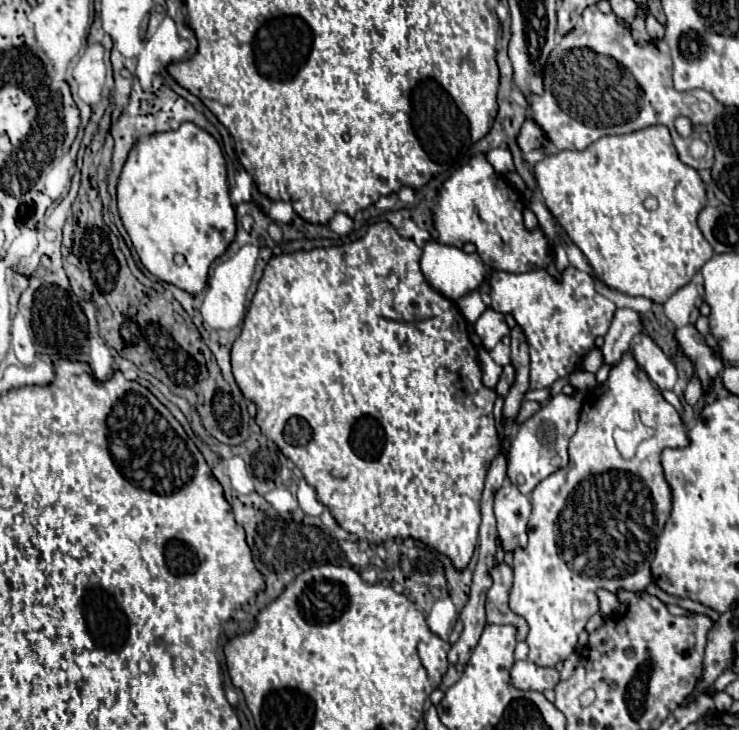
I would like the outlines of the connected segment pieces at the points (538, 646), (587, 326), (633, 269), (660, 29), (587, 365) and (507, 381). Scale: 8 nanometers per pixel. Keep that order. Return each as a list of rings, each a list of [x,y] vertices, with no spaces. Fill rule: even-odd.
[[[631,351],[613,365],[609,379],[595,387],[593,393],[595,397],[585,399],[585,409],[579,415],[579,429],[571,437],[567,467],[545,477],[531,493],[533,513],[527,525],[529,543],[525,549],[515,549],[515,579],[509,589],[509,607],[527,621],[529,635],[525,641],[529,645],[529,661],[541,667],[555,667],[575,651],[579,633],[585,629],[589,617],[599,611],[599,589],[613,593],[621,587],[629,591],[645,591],[647,585],[651,585],[649,565],[653,561],[657,539],[671,513],[671,489],[663,477],[659,455],[667,447],[677,449],[689,443],[677,409],[663,399],[659,389],[655,389],[649,377],[639,369]],[[635,415],[645,419],[645,425],[655,433],[653,439],[647,439],[637,447],[633,459],[623,459],[615,445],[613,429],[635,427]]]
[[[569,265],[561,279],[555,279],[545,269],[527,273],[505,273],[493,271],[489,277],[491,285],[491,309],[513,315],[517,325],[525,329],[531,355],[531,389],[551,387],[557,379],[575,373],[583,357],[595,347],[595,337],[605,335],[615,303],[595,291],[595,279],[589,273]]]
[[[651,125],[627,135],[607,135],[585,151],[547,155],[535,163],[533,171],[547,209],[583,251],[597,279],[609,289],[631,297],[641,295],[653,303],[665,303],[713,255],[713,247],[697,227],[697,215],[707,205],[705,183],[695,169],[679,161],[665,125]]]
[[[653,15],[647,17],[647,29],[649,29],[649,35],[651,35],[653,39],[663,39],[665,27],[663,27],[663,25],[653,17]]]
[[[595,347],[583,361],[583,371],[589,371],[589,373],[597,373],[599,367],[603,365],[603,357],[601,357],[601,349]]]
[[[505,365],[505,367],[503,367],[503,375],[501,375],[501,379],[499,379],[497,387],[495,387],[495,393],[497,393],[499,397],[505,397],[505,395],[509,393],[513,381],[515,381],[515,369],[513,369],[511,365]]]

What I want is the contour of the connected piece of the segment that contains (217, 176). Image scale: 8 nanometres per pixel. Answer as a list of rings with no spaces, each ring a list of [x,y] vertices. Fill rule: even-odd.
[[[181,123],[179,129],[153,133],[141,139],[129,151],[117,183],[117,209],[121,221],[133,241],[133,247],[149,273],[167,281],[187,293],[199,293],[207,285],[209,265],[225,253],[227,237],[235,237],[235,209],[229,199],[225,157],[219,143],[201,127],[193,123]],[[173,255],[185,255],[185,263],[179,267],[173,263]]]

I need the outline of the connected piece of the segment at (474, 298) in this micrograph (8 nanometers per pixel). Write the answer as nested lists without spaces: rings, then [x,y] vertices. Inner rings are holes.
[[[475,289],[475,291],[467,293],[467,295],[463,295],[463,297],[457,301],[457,305],[459,305],[461,313],[465,315],[465,319],[467,319],[469,323],[475,323],[477,317],[487,309],[487,305],[485,305],[483,299],[481,299],[479,289]]]

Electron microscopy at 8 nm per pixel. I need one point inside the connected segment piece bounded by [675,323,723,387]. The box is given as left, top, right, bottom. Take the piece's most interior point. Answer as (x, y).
(707, 364)

